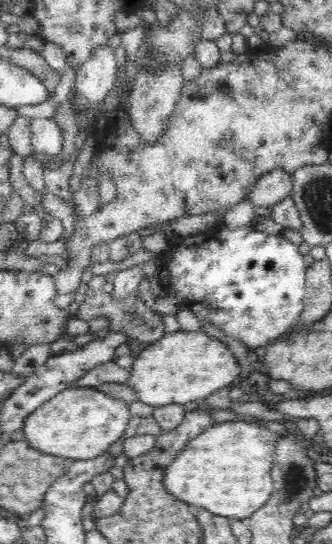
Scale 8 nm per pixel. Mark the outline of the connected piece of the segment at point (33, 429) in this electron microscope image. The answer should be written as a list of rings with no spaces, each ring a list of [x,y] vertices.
[[[72,387],[46,401],[24,419],[23,441],[44,455],[73,460],[94,459],[124,435],[132,418],[129,405],[100,394],[93,387]]]

